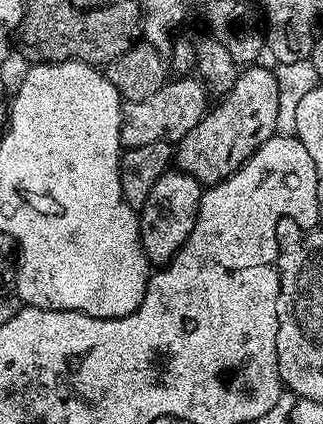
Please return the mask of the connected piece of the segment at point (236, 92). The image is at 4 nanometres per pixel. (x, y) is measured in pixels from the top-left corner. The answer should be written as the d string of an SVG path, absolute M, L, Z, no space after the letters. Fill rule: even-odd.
M262 63L249 64L240 72L239 78L229 87L229 91L218 98L219 101L204 112L203 118L185 135L173 149L173 161L178 172L193 175L200 185L210 187L219 181L224 181L229 175L237 172L254 153L260 149L270 137L277 133L277 111L279 110L279 95L281 92L280 78L276 70L266 69Z

